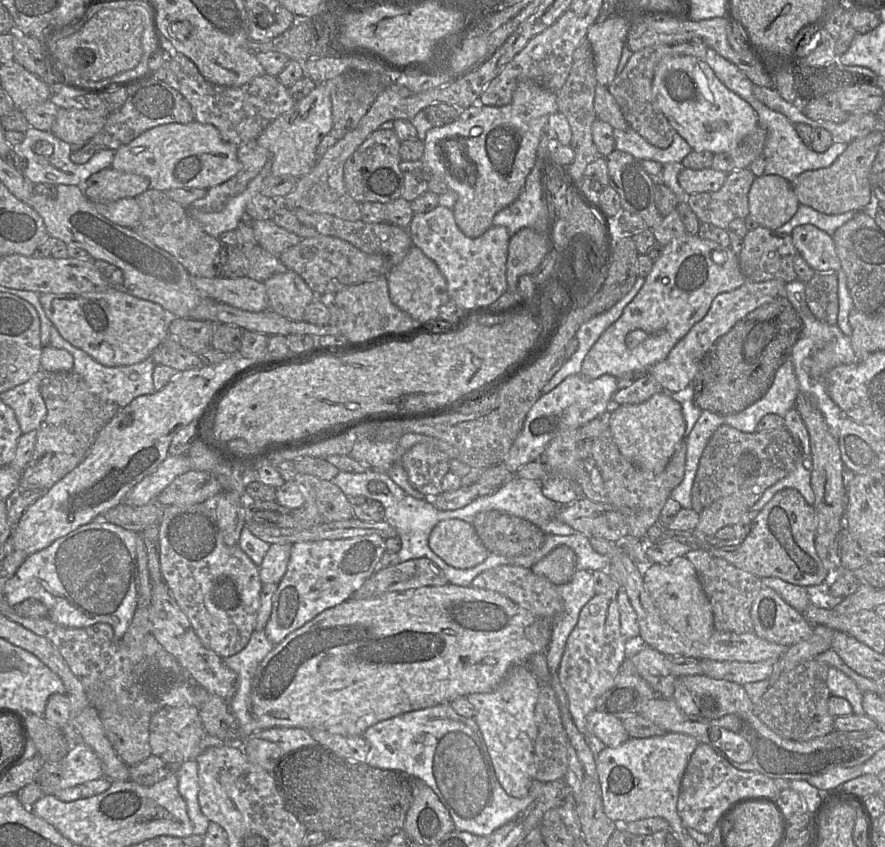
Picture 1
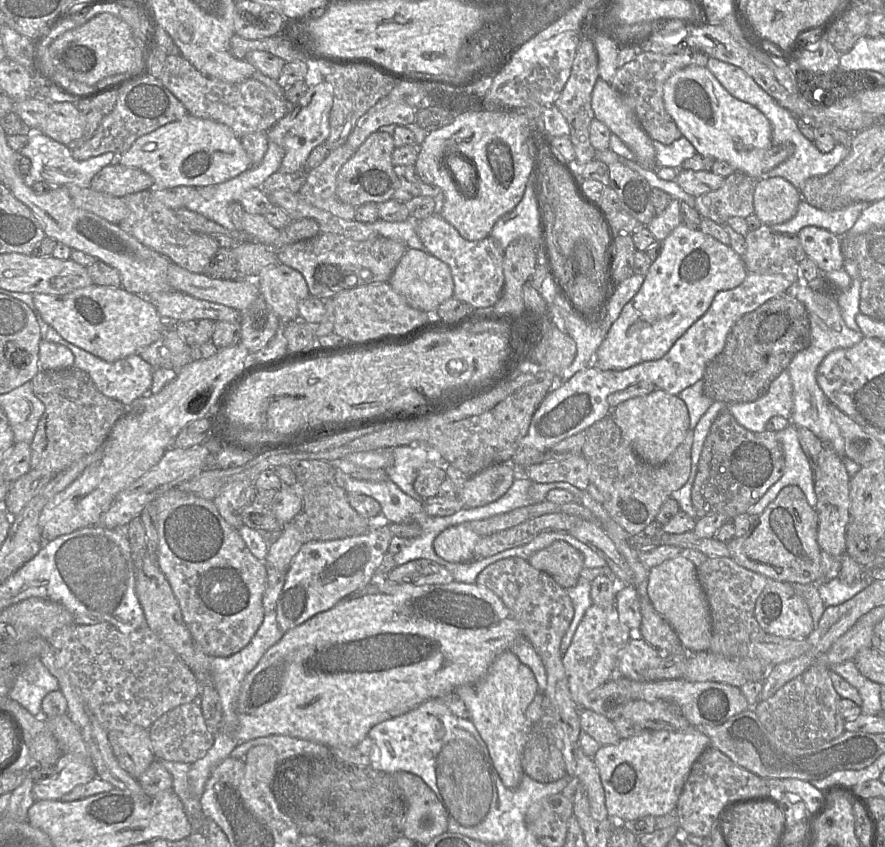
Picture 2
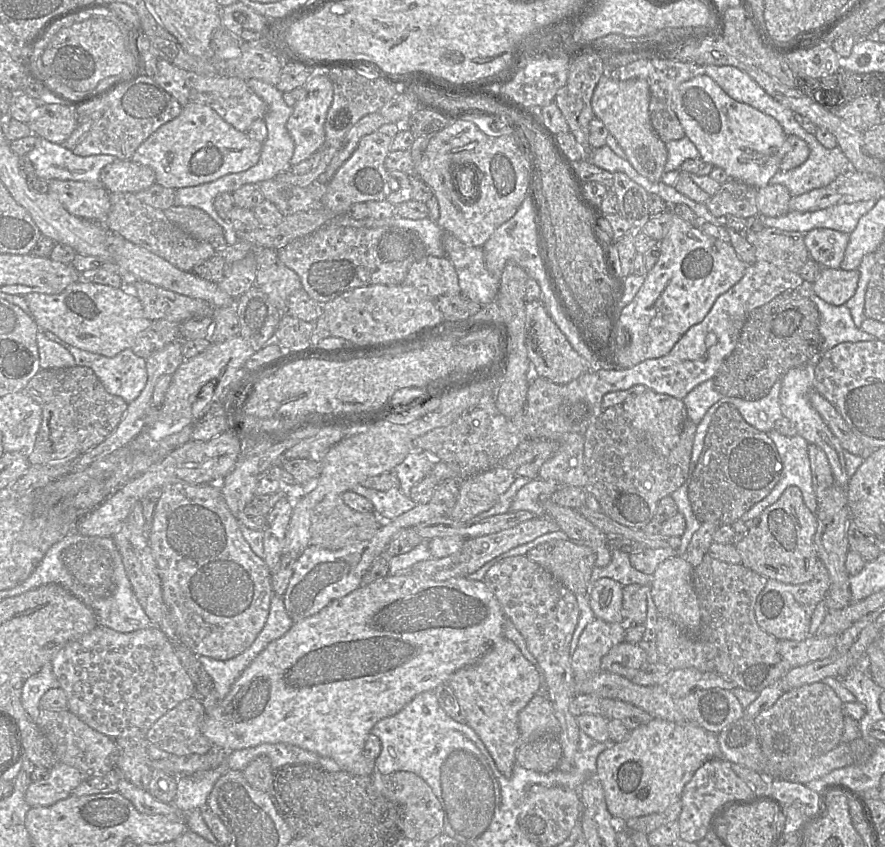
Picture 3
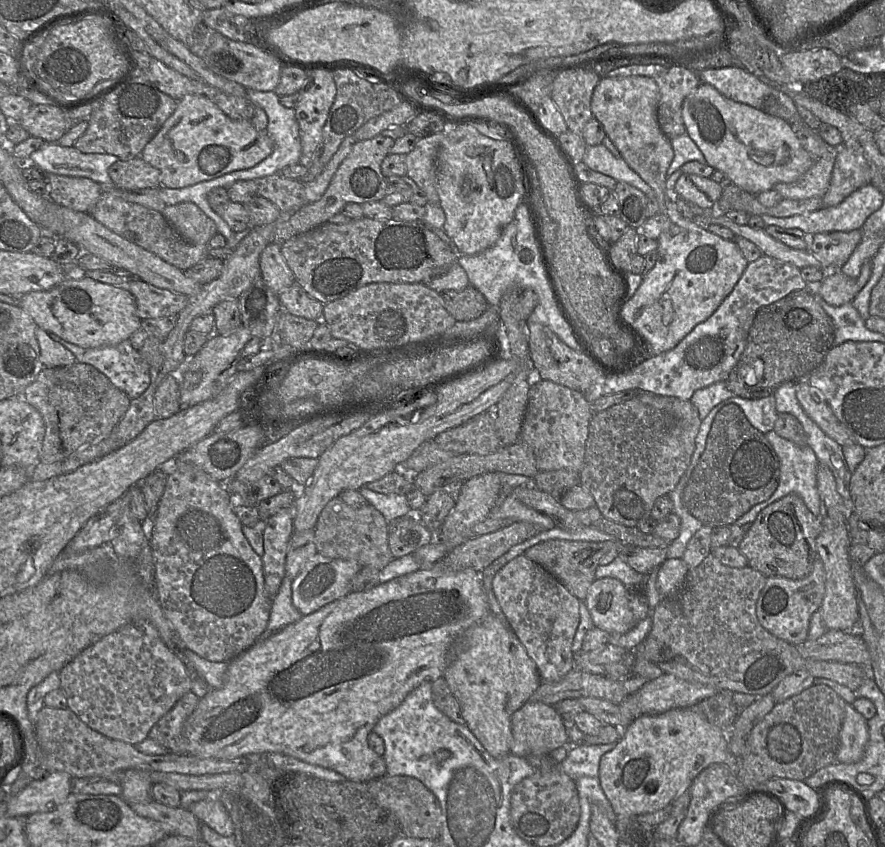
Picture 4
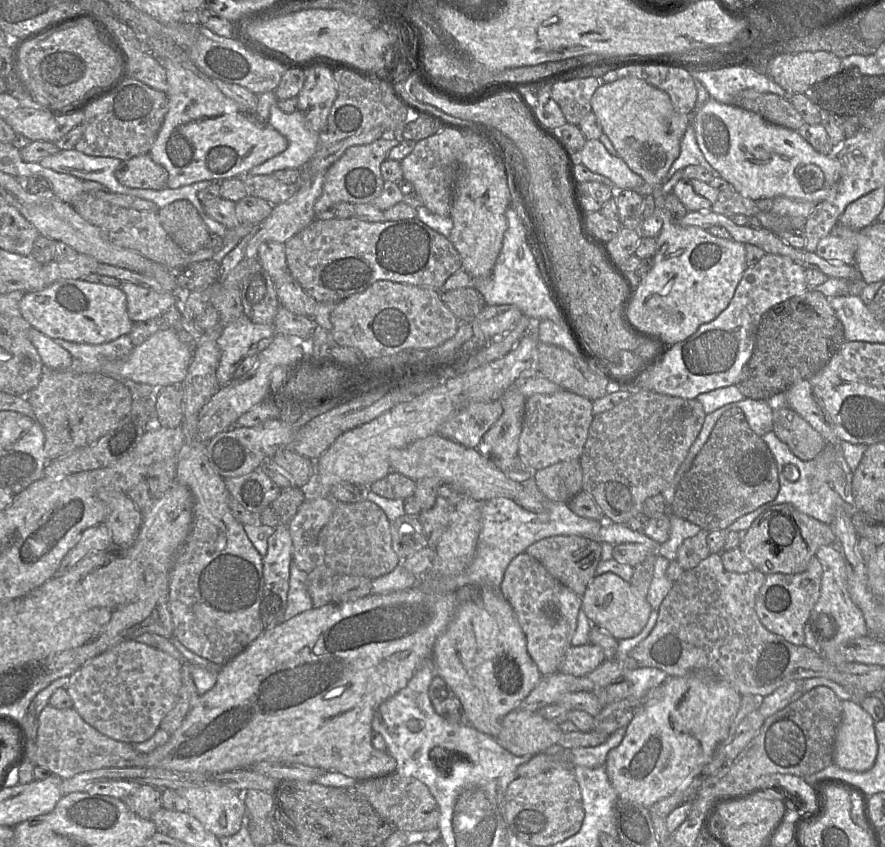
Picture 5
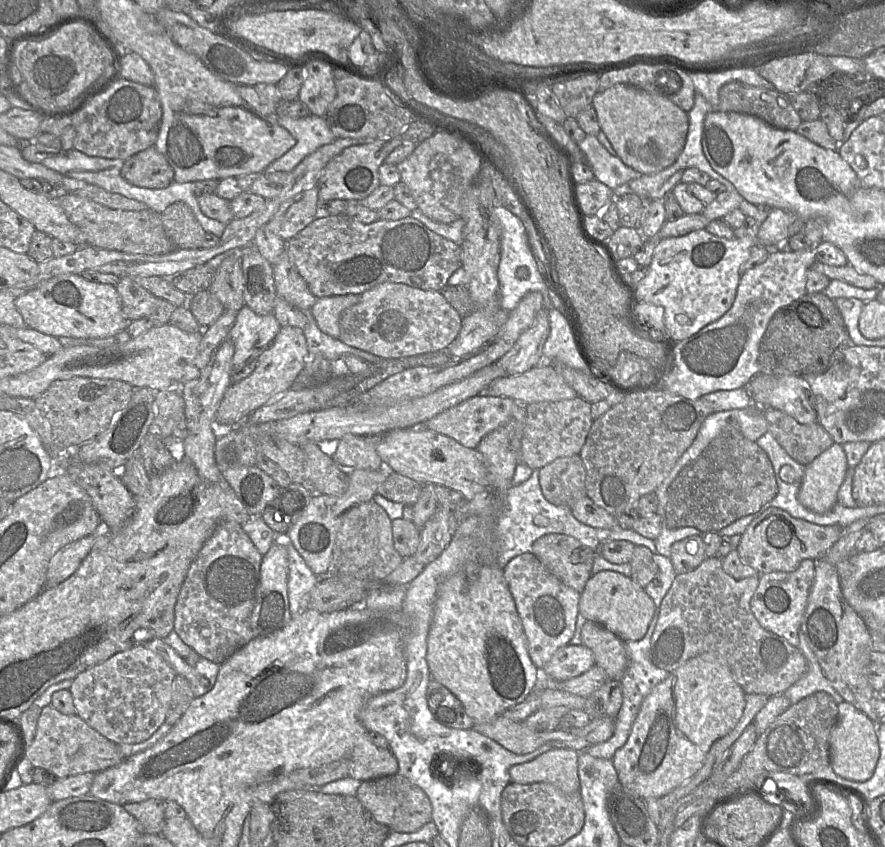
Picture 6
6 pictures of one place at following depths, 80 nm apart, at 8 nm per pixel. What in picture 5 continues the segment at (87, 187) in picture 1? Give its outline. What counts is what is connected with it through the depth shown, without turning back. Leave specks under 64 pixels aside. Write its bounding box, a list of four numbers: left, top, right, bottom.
[115,153,168,190]

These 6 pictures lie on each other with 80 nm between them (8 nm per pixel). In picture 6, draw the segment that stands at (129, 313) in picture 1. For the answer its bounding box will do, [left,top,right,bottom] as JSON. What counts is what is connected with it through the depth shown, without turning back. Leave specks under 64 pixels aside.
[15,274,130,337]

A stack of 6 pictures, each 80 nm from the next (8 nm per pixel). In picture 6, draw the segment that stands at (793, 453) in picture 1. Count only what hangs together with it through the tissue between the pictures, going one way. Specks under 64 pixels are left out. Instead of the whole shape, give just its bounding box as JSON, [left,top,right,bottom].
[666,423,778,533]

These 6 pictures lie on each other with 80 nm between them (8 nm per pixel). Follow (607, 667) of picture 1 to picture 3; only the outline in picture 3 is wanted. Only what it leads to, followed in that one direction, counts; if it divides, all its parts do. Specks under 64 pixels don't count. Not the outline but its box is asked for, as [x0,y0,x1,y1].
[571,617,626,680]

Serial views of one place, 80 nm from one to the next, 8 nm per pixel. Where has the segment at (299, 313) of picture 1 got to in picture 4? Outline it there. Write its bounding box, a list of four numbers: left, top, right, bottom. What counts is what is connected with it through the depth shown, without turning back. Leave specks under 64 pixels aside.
[260,243,295,294]

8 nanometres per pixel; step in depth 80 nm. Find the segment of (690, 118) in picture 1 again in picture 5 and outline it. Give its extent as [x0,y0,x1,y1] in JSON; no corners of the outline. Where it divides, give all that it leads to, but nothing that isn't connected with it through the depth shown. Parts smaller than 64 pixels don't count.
[692,99,841,203]

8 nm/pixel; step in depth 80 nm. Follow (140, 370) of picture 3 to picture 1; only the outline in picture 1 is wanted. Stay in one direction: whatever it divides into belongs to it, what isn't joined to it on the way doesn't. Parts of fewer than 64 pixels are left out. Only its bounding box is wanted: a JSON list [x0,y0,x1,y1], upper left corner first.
[50,326,156,409]

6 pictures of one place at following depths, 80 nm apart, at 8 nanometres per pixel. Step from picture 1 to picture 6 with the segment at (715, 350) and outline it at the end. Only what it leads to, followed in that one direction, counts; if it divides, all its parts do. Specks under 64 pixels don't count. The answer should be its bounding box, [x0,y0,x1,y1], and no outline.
[759,292,854,376]

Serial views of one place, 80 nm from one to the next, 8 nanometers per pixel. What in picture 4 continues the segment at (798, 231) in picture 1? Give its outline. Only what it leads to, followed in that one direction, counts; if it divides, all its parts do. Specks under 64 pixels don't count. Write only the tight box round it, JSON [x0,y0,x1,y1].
[805,229,861,272]

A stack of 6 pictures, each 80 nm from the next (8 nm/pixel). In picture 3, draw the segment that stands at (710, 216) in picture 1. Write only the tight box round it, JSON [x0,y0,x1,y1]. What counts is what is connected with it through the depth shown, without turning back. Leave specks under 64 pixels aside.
[705,179,758,218]

